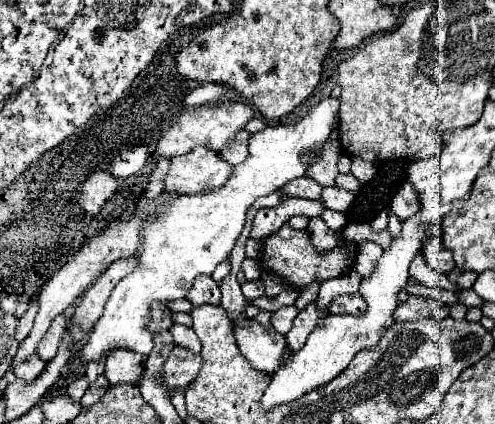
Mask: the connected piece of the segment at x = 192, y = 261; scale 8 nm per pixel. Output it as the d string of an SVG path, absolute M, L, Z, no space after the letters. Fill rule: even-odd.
M326 97L296 125L268 127L254 133L248 145L250 157L242 165L236 165L234 175L226 181L226 185L214 189L212 193L182 195L168 201L154 213L142 233L140 265L112 289L102 317L80 351L82 365L98 361L112 349L130 349L142 355L152 351L152 333L146 327L150 321L152 301L186 299L196 277L214 273L216 265L222 263L234 249L246 223L246 211L254 205L254 201L270 195L288 181L306 175L310 163L304 163L302 157L310 155L314 147L322 147L328 141L338 107L340 99Z

